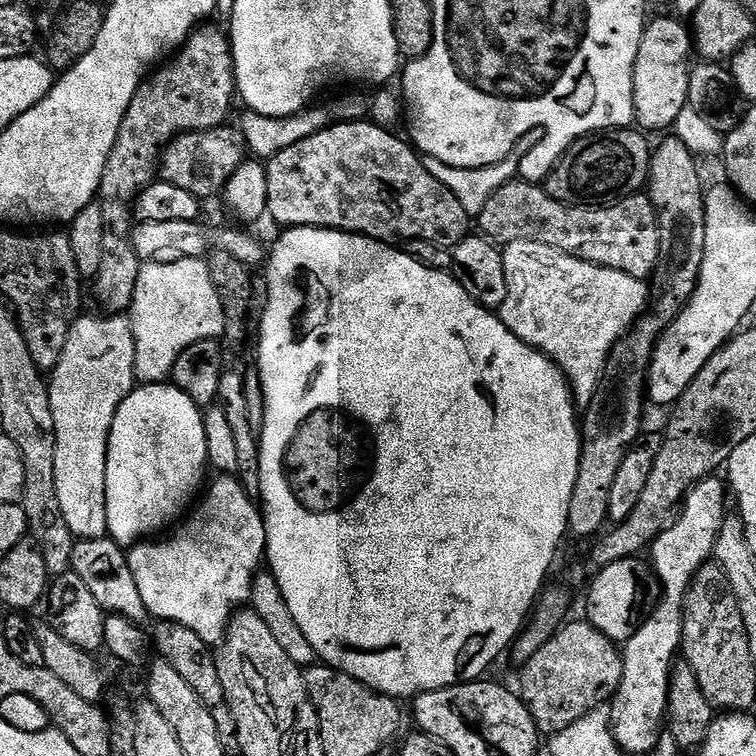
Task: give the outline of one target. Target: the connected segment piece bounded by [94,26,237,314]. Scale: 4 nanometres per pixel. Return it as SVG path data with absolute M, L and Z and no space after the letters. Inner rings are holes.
M208 26L197 27L184 41L179 51L163 66L157 67L140 85L122 118L114 150L110 150L110 158L106 158L106 170L100 179L98 193L98 202L106 218L106 239L102 242L102 266L94 278L96 296L100 299L100 304L104 307L101 309L105 313L124 314L131 309L134 290L138 286L138 274L142 267L142 261L136 253L135 246L132 245L131 238L134 227L134 205L137 194L157 179L162 150L167 148L169 142L185 132L205 132L211 128L221 127L227 121L224 119L232 108L232 96L234 100L237 95L229 37L225 33L223 36L216 28L204 27Z

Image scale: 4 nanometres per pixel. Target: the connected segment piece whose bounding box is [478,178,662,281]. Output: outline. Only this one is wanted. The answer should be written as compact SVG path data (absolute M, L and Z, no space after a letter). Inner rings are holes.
M517 178L488 199L486 206L482 206L478 223L479 231L497 245L542 242L542 246L554 246L579 260L622 270L643 281L662 264L658 218L652 201L644 194L625 196L614 204L603 206L570 205L550 198L539 183Z

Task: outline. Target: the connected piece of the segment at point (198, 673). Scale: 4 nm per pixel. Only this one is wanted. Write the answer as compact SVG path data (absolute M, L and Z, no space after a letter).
M162 620L155 626L157 628L151 629L150 632L154 652L156 650L155 655L159 659L170 662L170 666L174 666L174 670L178 670L178 674L182 674L185 682L190 682L194 694L198 694L198 698L202 698L202 702L214 710L214 722L220 732L225 753L239 753L240 743L236 741L236 723L232 717L232 711L224 702L224 691L222 690L222 682L218 678L218 666L213 649L206 642L202 642L202 638L198 638L198 634L194 634L194 630L190 630L178 622Z

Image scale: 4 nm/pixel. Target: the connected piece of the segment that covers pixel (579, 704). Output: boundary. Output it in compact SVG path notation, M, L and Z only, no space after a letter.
M581 622L581 624L565 623L560 631L530 658L528 664L523 665L524 677L520 680L519 695L524 705L530 710L536 727L544 734L555 734L566 730L578 718L593 712L595 708L607 705L615 697L622 682L622 670L624 669L624 657L621 649L606 634L602 634L593 624Z

